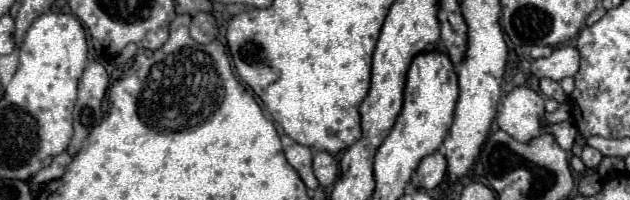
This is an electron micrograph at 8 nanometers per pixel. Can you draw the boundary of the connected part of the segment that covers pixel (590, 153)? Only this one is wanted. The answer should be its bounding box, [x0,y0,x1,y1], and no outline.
[582,146,602,170]

